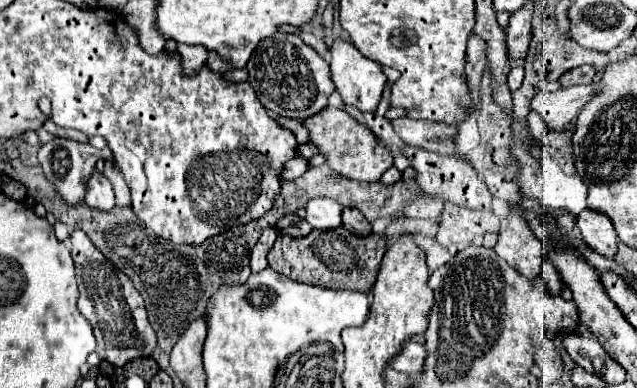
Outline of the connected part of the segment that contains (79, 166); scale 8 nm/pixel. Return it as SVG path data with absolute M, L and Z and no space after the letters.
M54 136L54 140L52 140L52 142L48 142L48 144L42 144L42 146L40 146L40 150L38 150L38 162L40 162L40 166L42 166L44 174L46 174L46 178L56 186L58 194L62 194L62 198L64 198L68 204L78 204L78 202L82 202L82 200L84 200L86 180L88 180L90 172L94 170L96 162L100 159L112 161L108 160L108 158L110 158L110 152L112 151L108 146L105 148L106 150L104 150L104 148L100 150L94 148L94 146L90 146L90 144L80 144L80 142L74 142L74 140L70 140L70 138L64 138L64 136Z

